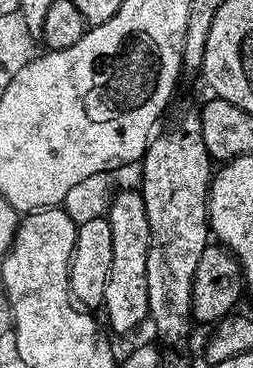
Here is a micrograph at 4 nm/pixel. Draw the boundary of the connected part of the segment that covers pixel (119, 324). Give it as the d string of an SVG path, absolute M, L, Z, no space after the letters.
M118 190L113 193L106 221L112 226L112 270L108 270L108 282L104 286L102 304L106 308L109 331L126 336L137 324L146 324L148 310L148 214L144 214L141 191Z

